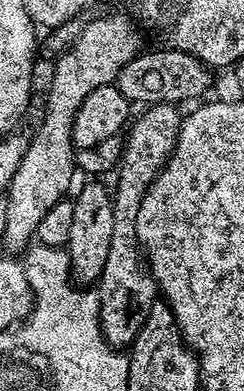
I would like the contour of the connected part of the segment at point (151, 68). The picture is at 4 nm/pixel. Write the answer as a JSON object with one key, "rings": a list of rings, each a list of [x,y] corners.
{"rings":[[[166,49],[167,51],[144,50],[133,57],[129,65],[119,70],[117,86],[132,104],[154,105],[156,103],[170,103],[184,105],[190,99],[198,100],[211,87],[212,68],[208,67],[197,57],[184,51]]]}

